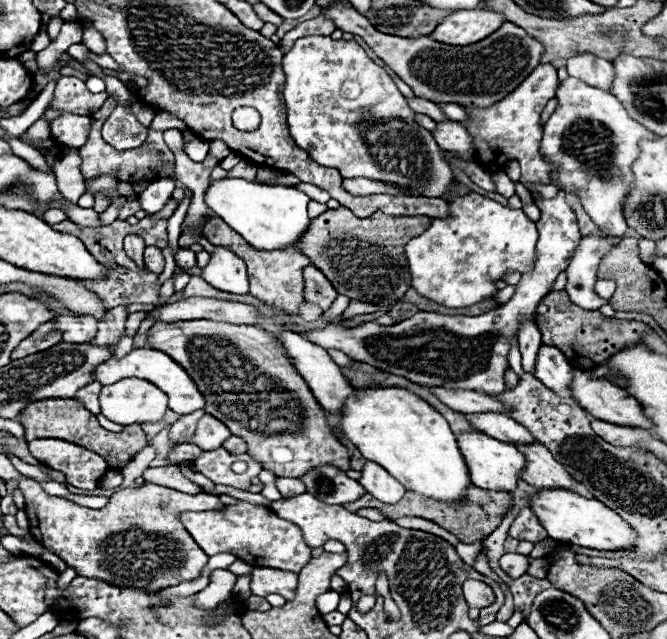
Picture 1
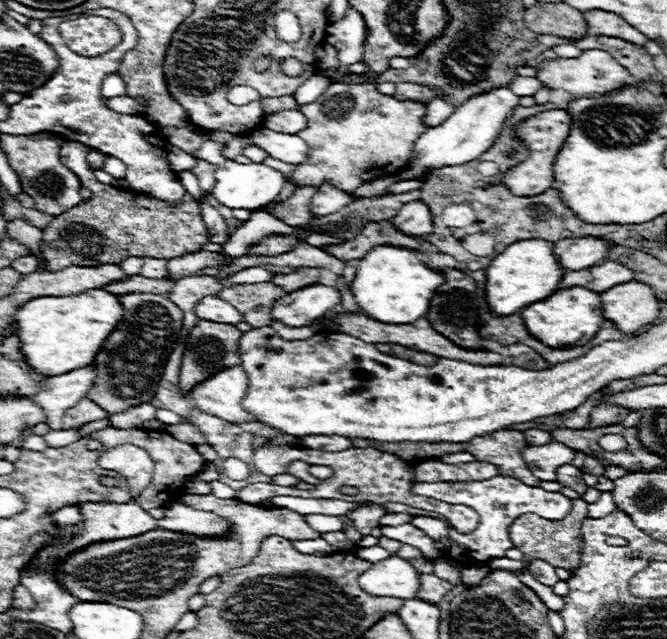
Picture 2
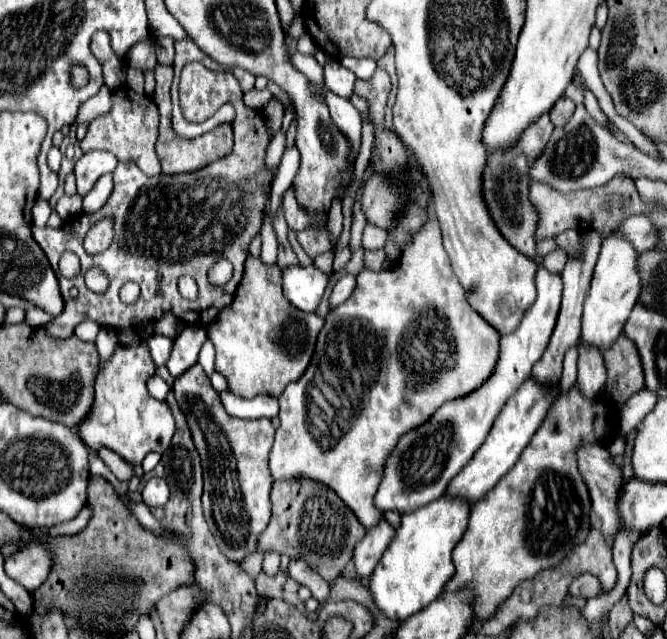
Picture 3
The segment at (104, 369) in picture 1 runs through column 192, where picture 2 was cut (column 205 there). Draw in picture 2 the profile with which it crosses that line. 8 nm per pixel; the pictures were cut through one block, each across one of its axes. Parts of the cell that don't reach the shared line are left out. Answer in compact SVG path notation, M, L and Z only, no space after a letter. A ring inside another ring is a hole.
M232 366L208 378L204 384L196 386L190 398L194 400L196 408L212 416L220 416L222 420L234 424L258 422L256 416L248 414L242 408L246 390L248 390L248 374L240 366Z

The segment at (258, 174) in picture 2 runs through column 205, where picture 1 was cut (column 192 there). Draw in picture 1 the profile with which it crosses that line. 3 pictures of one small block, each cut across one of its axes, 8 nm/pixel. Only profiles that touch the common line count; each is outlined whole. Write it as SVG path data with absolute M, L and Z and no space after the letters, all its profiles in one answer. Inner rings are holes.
M196 138L192 140L188 146L186 146L186 154L194 160L194 162L202 162L208 154L208 140L202 140L202 138Z

